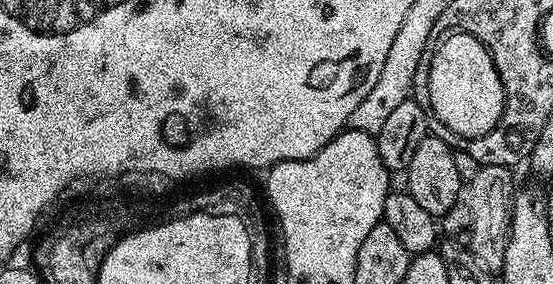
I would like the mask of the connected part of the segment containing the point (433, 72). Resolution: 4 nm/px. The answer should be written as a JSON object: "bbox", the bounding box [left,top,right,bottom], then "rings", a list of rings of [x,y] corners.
{"bbox":[427,32,505,138],"rings":[[[451,32],[437,44],[427,71],[428,107],[435,120],[464,138],[480,138],[497,125],[505,105],[505,91],[488,48],[469,33]]]}

